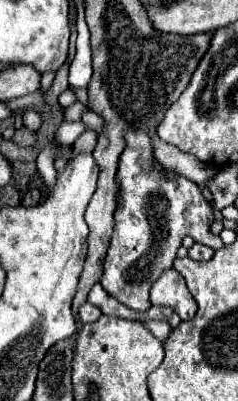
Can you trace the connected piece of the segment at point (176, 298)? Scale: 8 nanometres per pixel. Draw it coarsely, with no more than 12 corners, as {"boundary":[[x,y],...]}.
{"boundary":[[172,267],[150,289],[152,305],[166,305],[188,321],[196,301]]}

